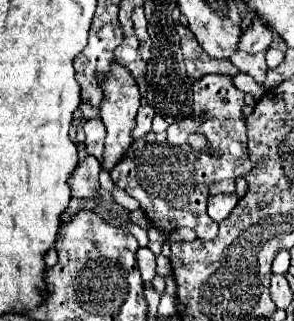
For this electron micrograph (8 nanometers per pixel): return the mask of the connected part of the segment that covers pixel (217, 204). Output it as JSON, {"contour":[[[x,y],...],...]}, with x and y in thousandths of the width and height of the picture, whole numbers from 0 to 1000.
{"contour":[[[724,607],[711,620],[711,639],[704,639],[704,664],[724,688],[759,688],[786,657],[793,645],[806,639],[806,607]]]}

